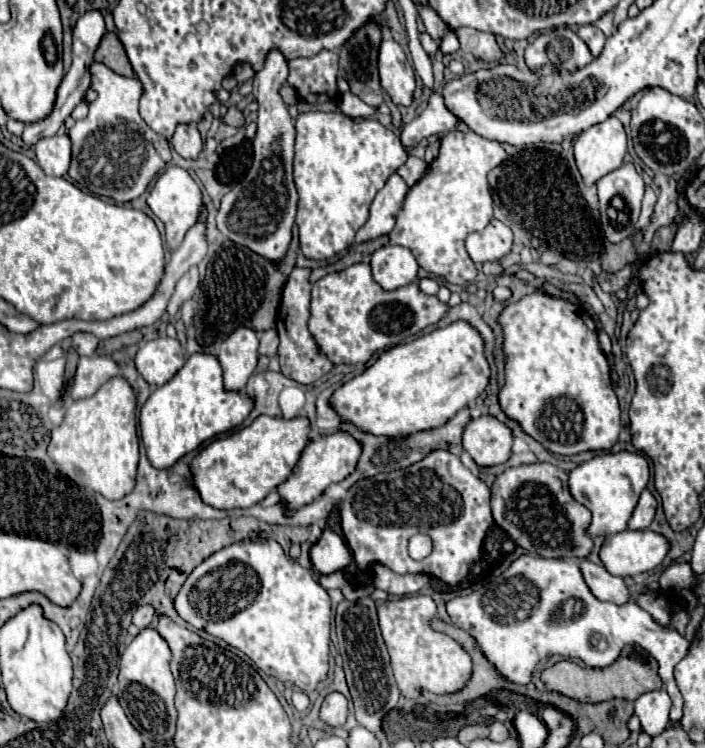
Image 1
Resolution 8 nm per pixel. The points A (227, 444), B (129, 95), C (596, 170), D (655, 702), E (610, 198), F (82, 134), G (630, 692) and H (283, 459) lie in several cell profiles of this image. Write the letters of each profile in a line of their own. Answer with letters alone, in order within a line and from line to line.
A H
B F
C
D
E
G

